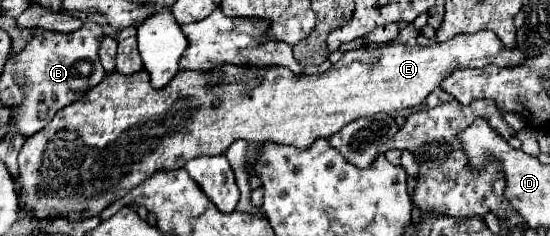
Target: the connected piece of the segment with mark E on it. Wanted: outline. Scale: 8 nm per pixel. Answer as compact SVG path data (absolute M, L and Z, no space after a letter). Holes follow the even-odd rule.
M480 30L476 34L458 34L452 40L446 42L434 42L428 46L408 46L408 44L400 44L400 42L386 42L380 46L362 46L350 52L344 52L342 58L332 64L332 68L328 68L324 74L314 74L314 76L294 76L294 72L290 72L284 66L262 66L262 68L242 68L242 66L232 66L232 64L222 64L216 66L214 70L180 70L174 80L170 84L166 84L164 88L156 90L150 84L150 76L146 70L140 70L132 76L122 76L120 72L112 72L106 74L106 78L94 86L92 90L88 90L80 100L72 102L70 106L62 108L52 120L50 124L46 124L46 128L42 128L40 132L36 132L34 136L28 136L20 154L18 154L18 164L20 164L20 180L18 180L18 192L20 192L20 206L22 210L32 210L34 216L38 218L58 218L58 216L68 216L68 218L90 218L90 216L98 216L98 212L102 212L102 208L110 206L114 200L122 198L130 188L134 188L136 184L140 184L142 180L146 180L152 172L162 170L162 168L182 168L186 164L186 160L196 158L196 156L216 156L216 154L224 154L228 150L228 146L238 140L244 138L246 142L254 142L254 144L264 144L266 140L270 142L280 142L280 144L292 144L298 148L308 148L316 138L330 138L334 132L338 132L340 128L344 128L346 124L358 120L360 116L372 116L376 112L396 112L396 110L404 110L404 108L414 108L420 106L426 96L436 90L442 80L446 76L450 76L454 70L460 68L484 68L486 64L496 64L496 66L520 66L524 64L528 56L520 50L520 48L506 48L502 44L502 40L498 40L498 36L490 30ZM260 78L258 86L254 86L250 92L246 92L246 86Z

